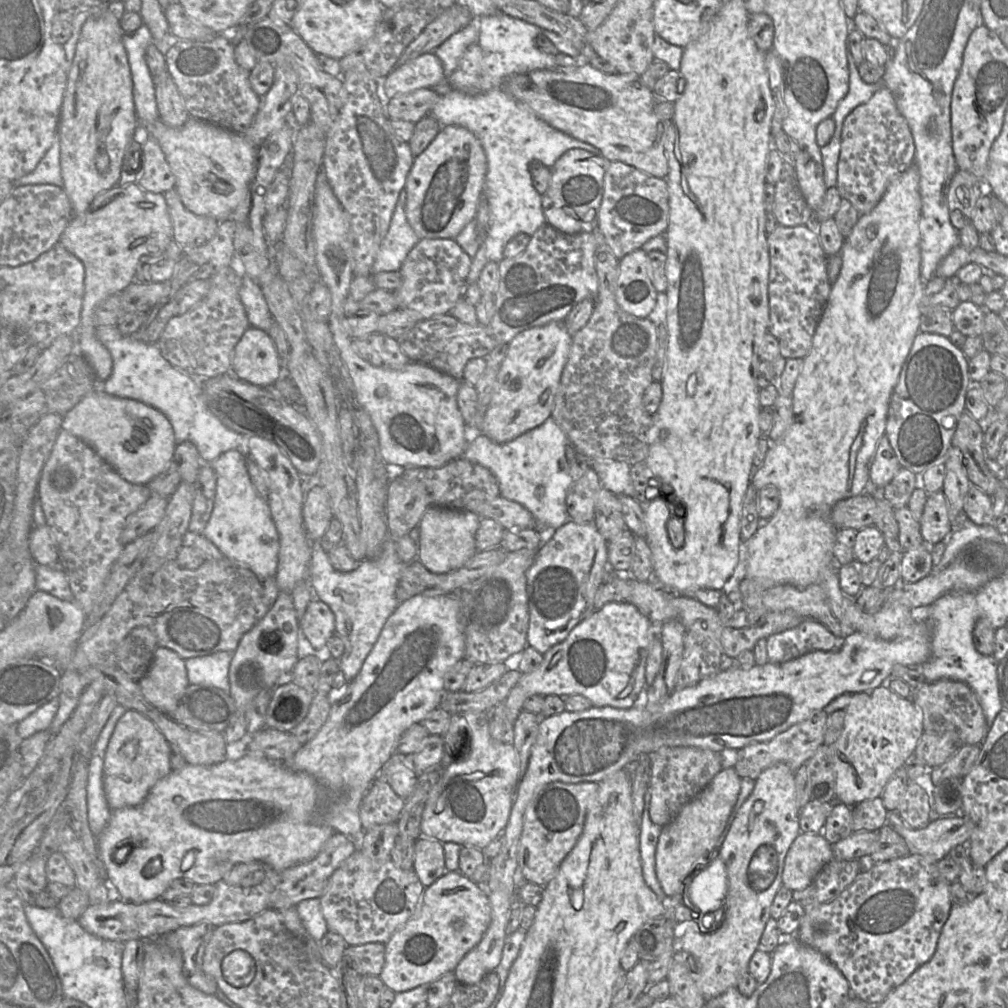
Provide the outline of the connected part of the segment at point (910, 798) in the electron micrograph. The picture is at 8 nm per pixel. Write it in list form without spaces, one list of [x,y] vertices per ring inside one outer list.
[[[910,782],[897,813],[910,829],[923,829],[935,819],[932,809],[932,797],[918,784]]]

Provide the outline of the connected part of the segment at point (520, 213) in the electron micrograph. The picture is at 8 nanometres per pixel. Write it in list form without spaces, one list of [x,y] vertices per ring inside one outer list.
[[[502,12],[475,18],[478,19],[479,25],[477,43],[483,52],[480,74],[482,92],[465,94],[451,90],[439,96],[439,101],[429,113],[442,127],[456,125],[472,132],[480,141],[487,158],[488,169],[483,195],[489,203],[489,227],[483,243],[472,259],[468,284],[477,284],[480,273],[487,263],[499,263],[502,260],[505,245],[515,235],[526,233],[531,236],[547,224],[542,210],[541,195],[532,183],[531,162],[538,161],[551,168],[566,151],[574,148],[595,155],[600,154],[596,147],[554,129],[528,106],[501,89],[503,80],[510,75],[524,74],[533,70],[556,69],[555,56],[541,52],[535,45],[535,40],[540,35],[547,37],[560,53],[572,58],[579,57],[580,51],[555,32],[541,29]]]

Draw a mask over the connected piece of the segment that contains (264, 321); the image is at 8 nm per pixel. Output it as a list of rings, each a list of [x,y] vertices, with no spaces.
[[[242,274],[239,297],[244,306],[250,326],[268,332],[273,318],[258,282]]]

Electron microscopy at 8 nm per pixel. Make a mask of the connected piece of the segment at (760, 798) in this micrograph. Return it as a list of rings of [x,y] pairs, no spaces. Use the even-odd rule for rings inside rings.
[[[776,763],[761,772],[753,791],[737,812],[718,851],[718,858],[724,862],[727,872],[726,897],[721,909],[714,912],[717,921],[723,916],[721,924],[709,933],[702,933],[696,921],[684,921],[682,925],[674,925],[674,936],[678,939],[673,942],[673,948],[675,952],[676,950],[687,952],[695,959],[699,972],[691,972],[691,977],[706,1000],[720,996],[731,987],[737,987],[743,974],[748,971],[750,959],[757,951],[766,923],[771,918],[770,907],[782,886],[786,854],[795,838],[801,833],[800,810],[794,772],[785,763]]]

